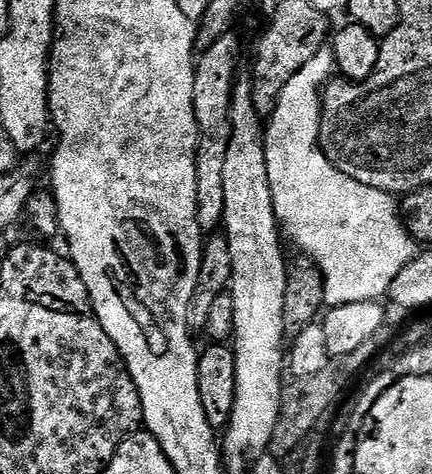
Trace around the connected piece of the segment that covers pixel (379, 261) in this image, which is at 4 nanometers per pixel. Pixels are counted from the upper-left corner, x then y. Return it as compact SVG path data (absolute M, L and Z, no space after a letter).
M324 48L320 52L316 52L316 56L312 56L312 60L308 60L308 64L304 64L304 68L300 68L300 72L296 72L296 76L292 76L292 80L288 80L288 85L284 88L284 93L278 101L278 107L274 109L273 114L269 115L268 125L265 127L266 163L268 164L268 184L272 188L272 204L278 217L281 233L289 241L291 238L302 249L299 251L318 265L318 270L322 273L322 287L326 293L326 302L330 306L343 306L344 304L356 304L357 302L372 302L389 295L392 280L396 280L396 276L400 276L400 268L407 266L414 258L416 253L416 239L406 228L406 223L400 213L400 206L396 201L395 195L386 194L383 190L377 190L376 188L368 188L364 184L352 180L352 176L344 176L344 172L340 172L326 159L321 146L318 144L318 129L322 123L324 91L327 82L331 81L335 77L335 74L336 67L334 65L333 49Z

